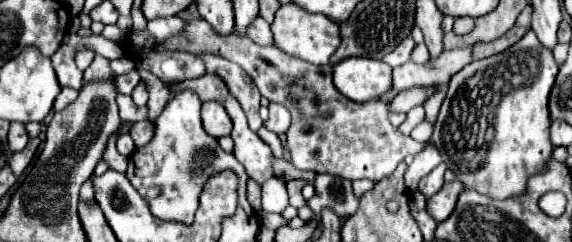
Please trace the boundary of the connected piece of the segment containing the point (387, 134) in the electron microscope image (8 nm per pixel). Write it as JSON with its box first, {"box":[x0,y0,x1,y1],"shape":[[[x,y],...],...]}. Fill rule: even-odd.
{"box":[121,19,427,181],"shape":[[[205,19],[185,21],[183,33],[169,37],[163,43],[143,29],[139,33],[127,33],[121,45],[125,55],[135,61],[145,59],[149,53],[185,51],[191,55],[213,53],[241,65],[263,97],[283,103],[289,109],[293,121],[287,131],[285,145],[291,153],[291,163],[297,169],[329,173],[351,181],[381,181],[383,177],[389,177],[407,155],[417,155],[427,147],[427,143],[413,141],[389,123],[387,103],[377,99],[357,103],[343,97],[331,81],[331,65],[311,65],[303,59],[285,55],[277,47],[259,47],[249,37],[239,37],[237,33],[219,37]]]}

